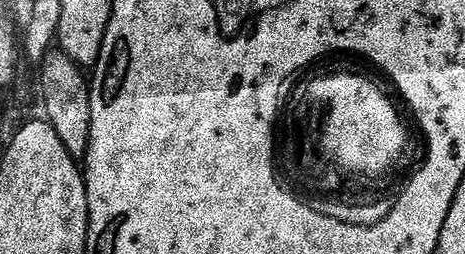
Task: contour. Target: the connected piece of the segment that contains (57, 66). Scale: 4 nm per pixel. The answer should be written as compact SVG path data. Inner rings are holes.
M52 51L42 61L39 81L43 84L43 109L45 120L57 131L65 151L76 159L86 158L89 135L93 127L93 103L91 102L91 83L88 74L61 51Z

